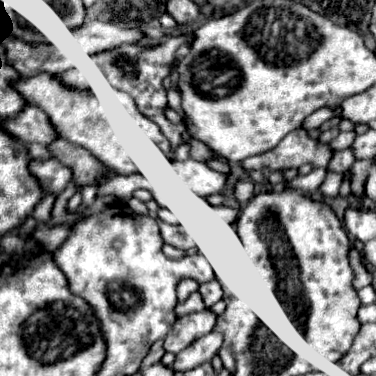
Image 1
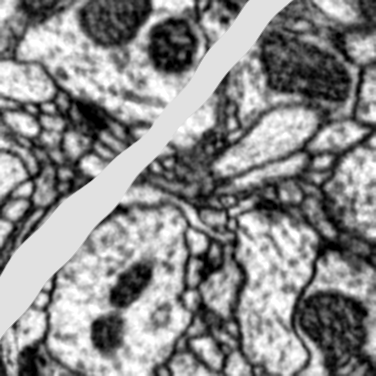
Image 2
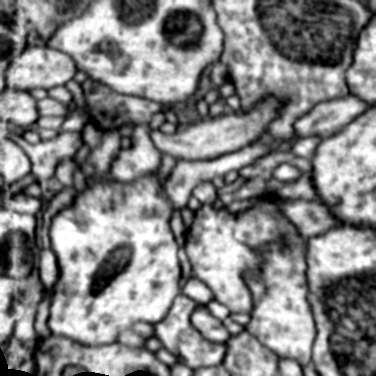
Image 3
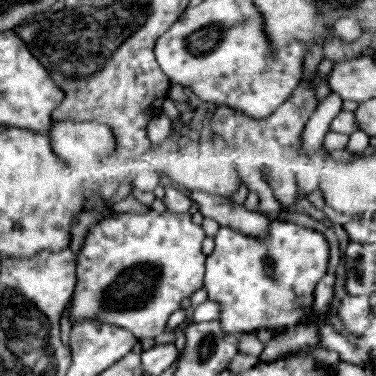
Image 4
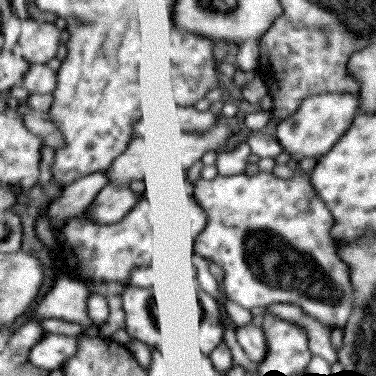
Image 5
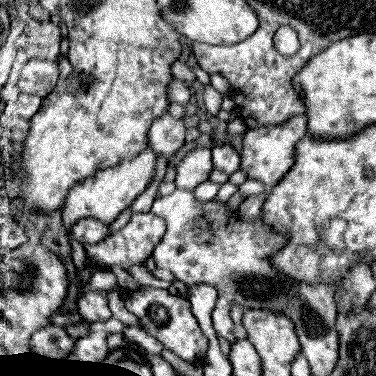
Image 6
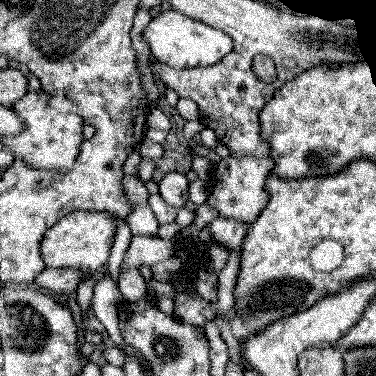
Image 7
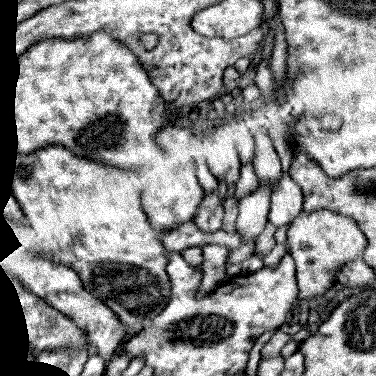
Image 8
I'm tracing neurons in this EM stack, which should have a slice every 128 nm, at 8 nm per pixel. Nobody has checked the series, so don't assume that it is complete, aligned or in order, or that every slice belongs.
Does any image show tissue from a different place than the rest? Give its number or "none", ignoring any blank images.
none

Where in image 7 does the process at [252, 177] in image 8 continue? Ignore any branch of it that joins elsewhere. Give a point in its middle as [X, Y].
[164, 214]

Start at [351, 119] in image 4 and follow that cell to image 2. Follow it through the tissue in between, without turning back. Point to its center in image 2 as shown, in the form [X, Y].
[49, 122]

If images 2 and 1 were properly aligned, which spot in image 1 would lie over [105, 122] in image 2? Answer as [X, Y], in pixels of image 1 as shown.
[299, 134]

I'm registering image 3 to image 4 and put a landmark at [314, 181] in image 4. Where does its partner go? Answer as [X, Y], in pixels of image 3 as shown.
[57, 159]

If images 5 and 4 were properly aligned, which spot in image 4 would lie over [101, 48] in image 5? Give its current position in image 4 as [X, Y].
[296, 80]

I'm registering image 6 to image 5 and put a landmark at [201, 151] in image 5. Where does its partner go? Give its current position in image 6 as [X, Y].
[167, 176]

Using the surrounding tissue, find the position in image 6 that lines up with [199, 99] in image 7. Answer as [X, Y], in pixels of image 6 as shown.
[227, 69]

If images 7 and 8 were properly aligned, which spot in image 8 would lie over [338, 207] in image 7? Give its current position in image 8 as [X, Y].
[72, 181]

